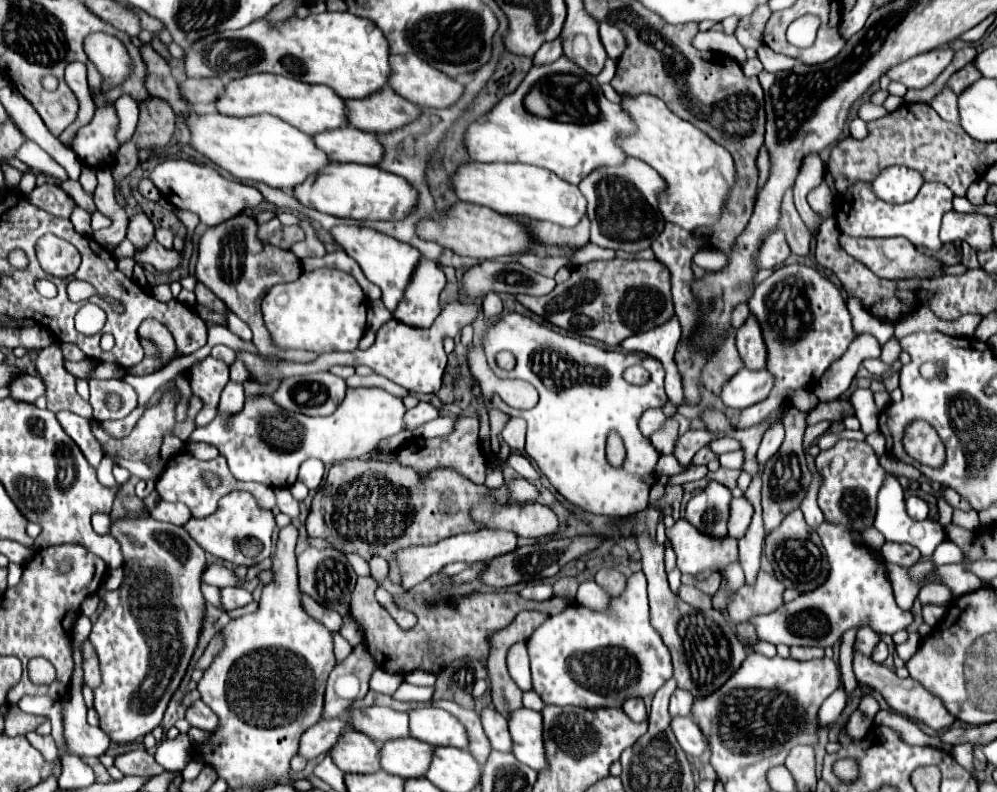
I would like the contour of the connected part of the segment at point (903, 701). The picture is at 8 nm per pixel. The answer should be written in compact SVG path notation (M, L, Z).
M854 651L854 661L852 661L852 663L854 663L856 679L858 679L860 683L868 683L868 685L872 685L876 691L880 691L880 693L884 695L884 699L888 701L888 705L890 705L894 711L898 711L898 713L902 713L902 715L908 715L908 717L912 717L912 719L916 719L916 721L928 725L928 727L934 729L934 731L942 731L942 729L946 729L946 727L950 727L950 725L954 723L956 717L952 717L950 711L946 711L944 703L942 703L934 693L930 693L928 689L924 689L922 683L918 683L916 679L910 679L910 677L908 677L908 679L900 679L894 671L890 671L888 667L884 667L884 665L880 665L880 663L874 663L870 657L862 655L860 651Z

